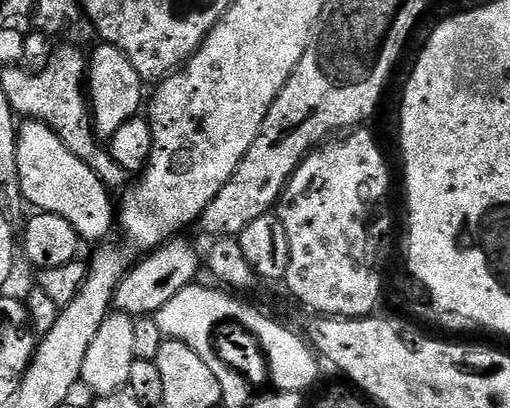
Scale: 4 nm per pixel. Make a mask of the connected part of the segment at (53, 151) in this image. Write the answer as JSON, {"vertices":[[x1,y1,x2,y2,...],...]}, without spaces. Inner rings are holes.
{"vertices":[[25,120,18,125,17,159,21,195,34,211,63,216,63,220,75,228,77,237,86,243,100,243,105,240,100,238,115,230,115,202,109,199,110,187,104,186,79,156,67,152,63,140,59,140,47,124]]}

